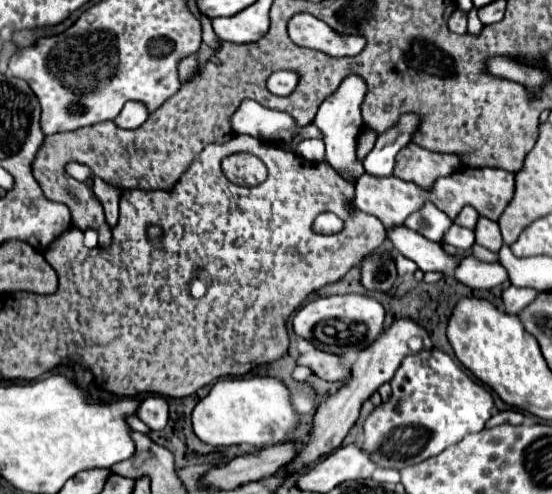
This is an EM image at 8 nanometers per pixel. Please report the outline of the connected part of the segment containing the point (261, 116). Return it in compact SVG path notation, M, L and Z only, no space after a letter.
M244 100L230 116L230 124L236 134L258 136L260 140L276 140L282 142L284 150L294 150L294 146L304 138L322 138L314 124L298 128L288 114L262 108L254 100Z

